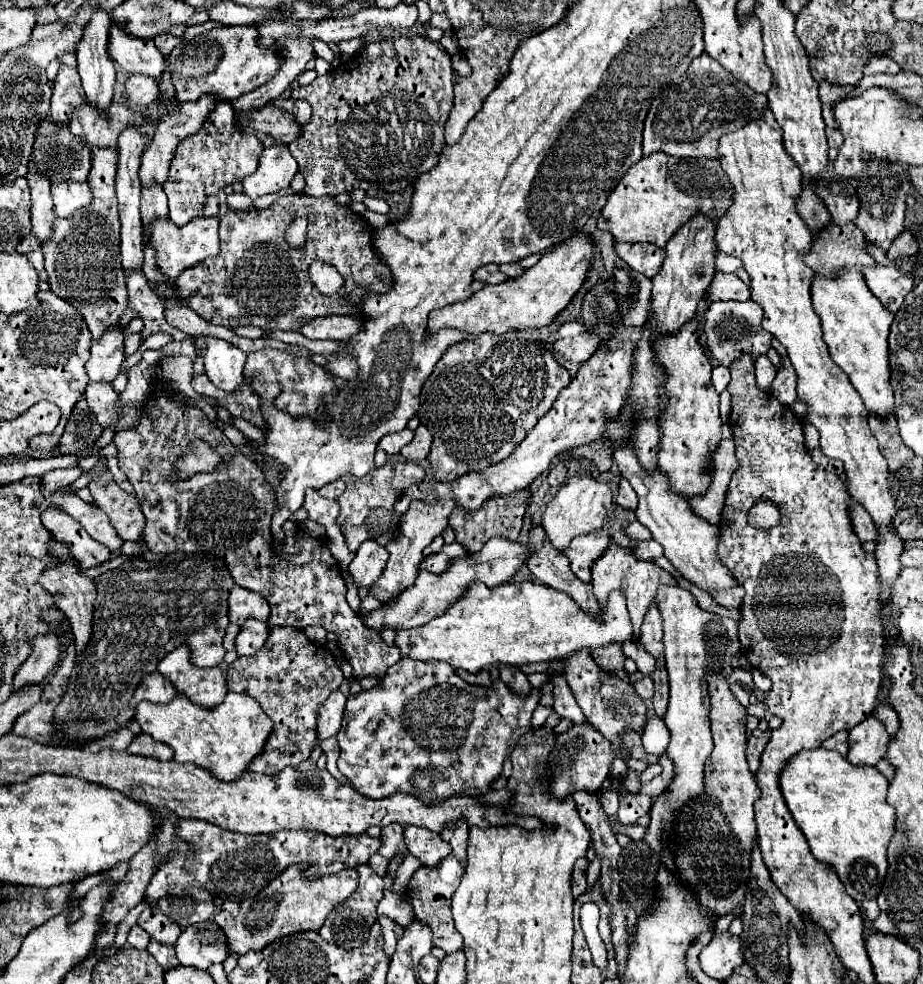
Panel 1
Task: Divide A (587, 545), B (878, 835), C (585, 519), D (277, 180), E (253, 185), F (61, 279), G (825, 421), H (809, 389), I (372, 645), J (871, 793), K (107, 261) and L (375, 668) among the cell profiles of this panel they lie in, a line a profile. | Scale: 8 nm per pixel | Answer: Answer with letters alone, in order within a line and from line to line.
A
B J
C
D E
F K
G H
I L

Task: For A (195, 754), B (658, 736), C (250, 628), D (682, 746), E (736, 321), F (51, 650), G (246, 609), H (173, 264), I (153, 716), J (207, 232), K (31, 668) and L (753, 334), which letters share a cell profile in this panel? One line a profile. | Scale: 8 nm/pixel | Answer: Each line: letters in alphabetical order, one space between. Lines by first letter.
A I
B
C
D
E L
F K
G
H J

